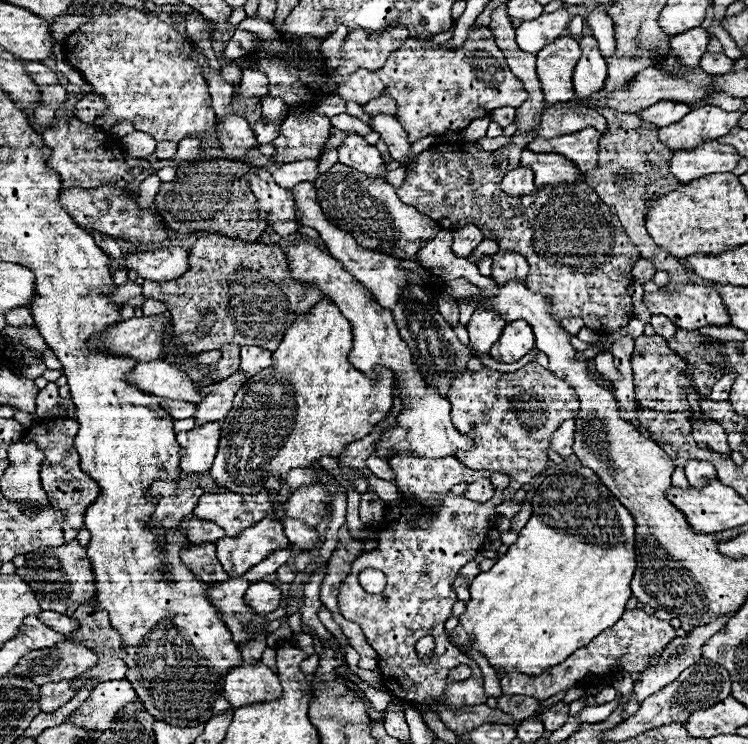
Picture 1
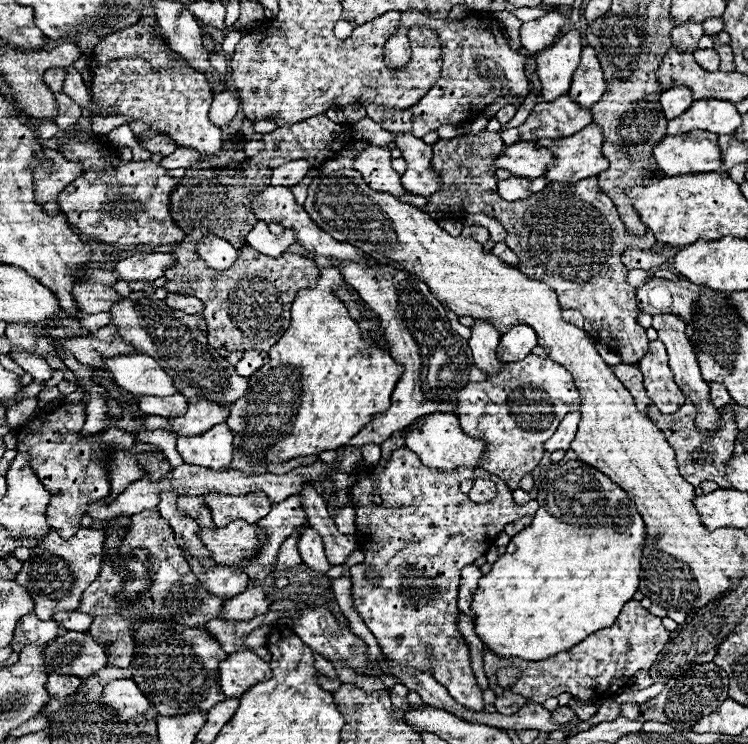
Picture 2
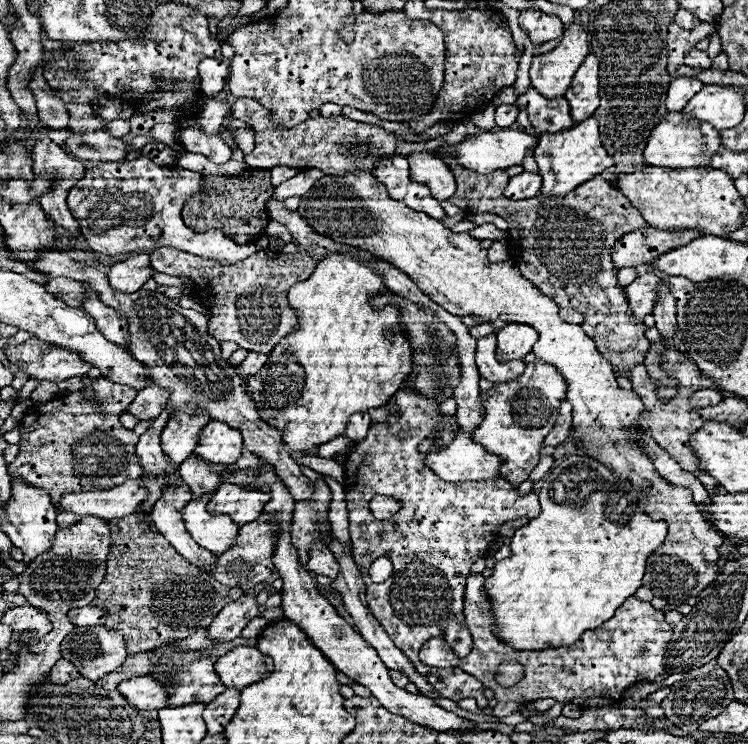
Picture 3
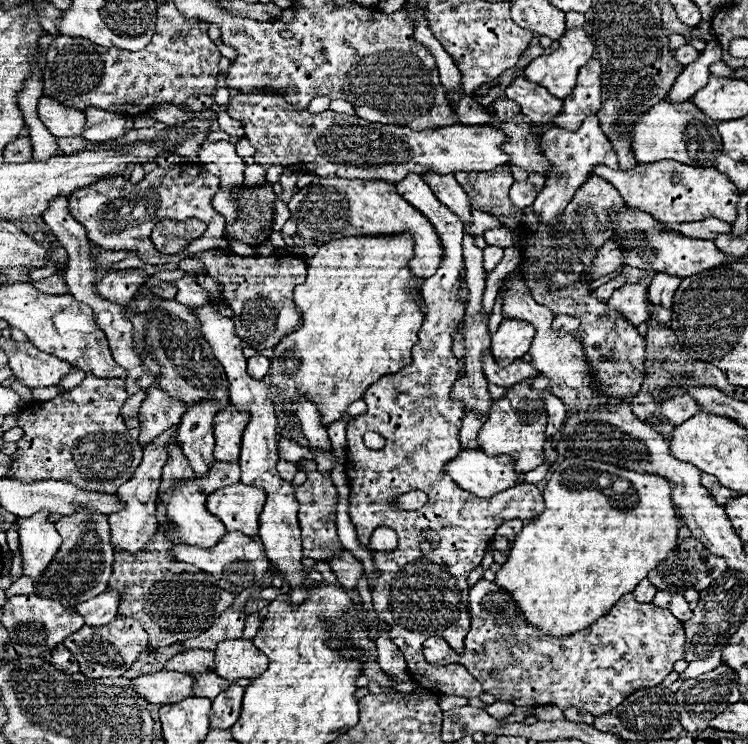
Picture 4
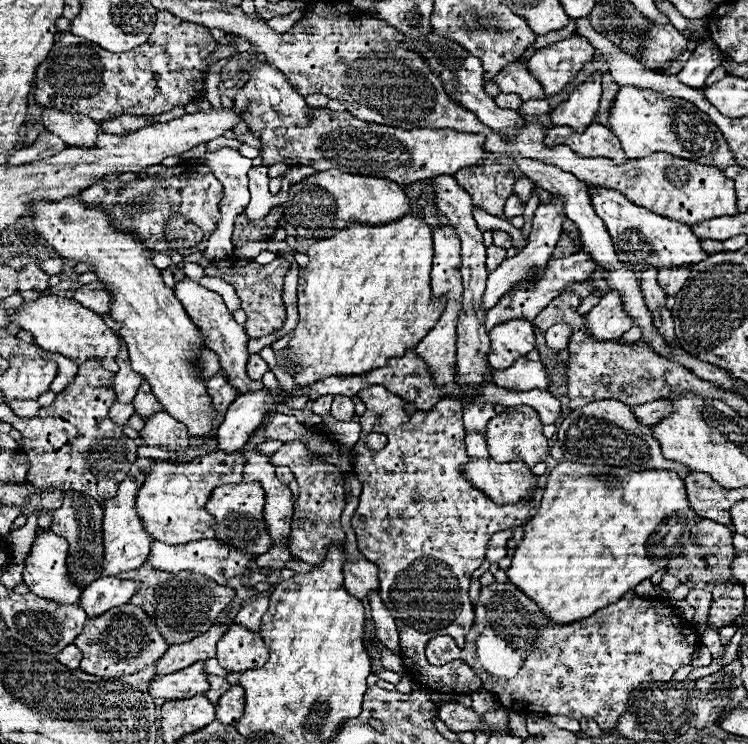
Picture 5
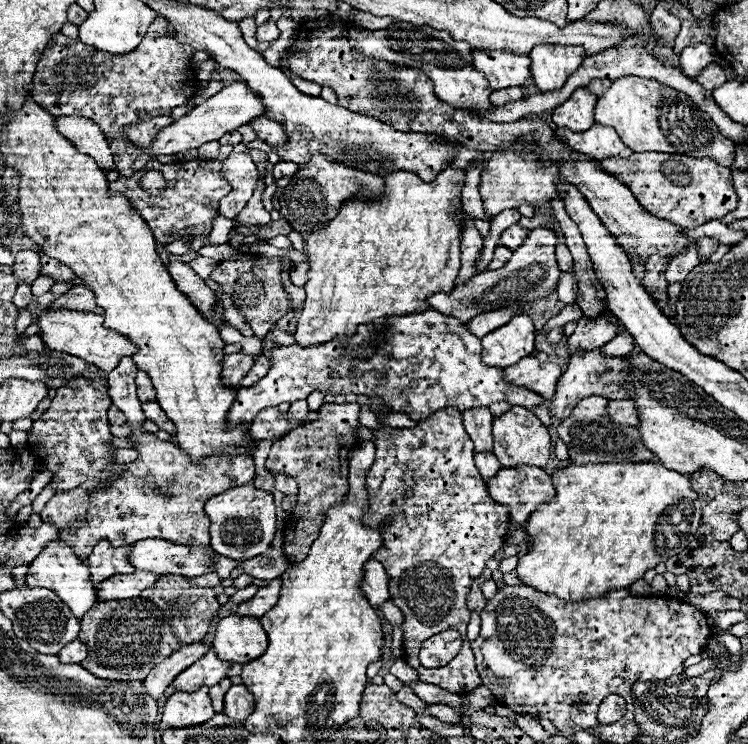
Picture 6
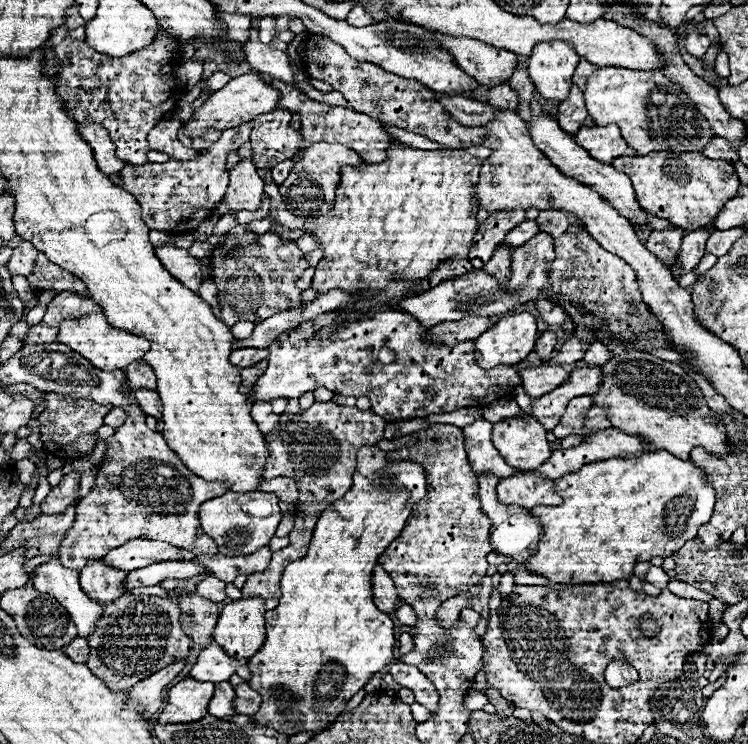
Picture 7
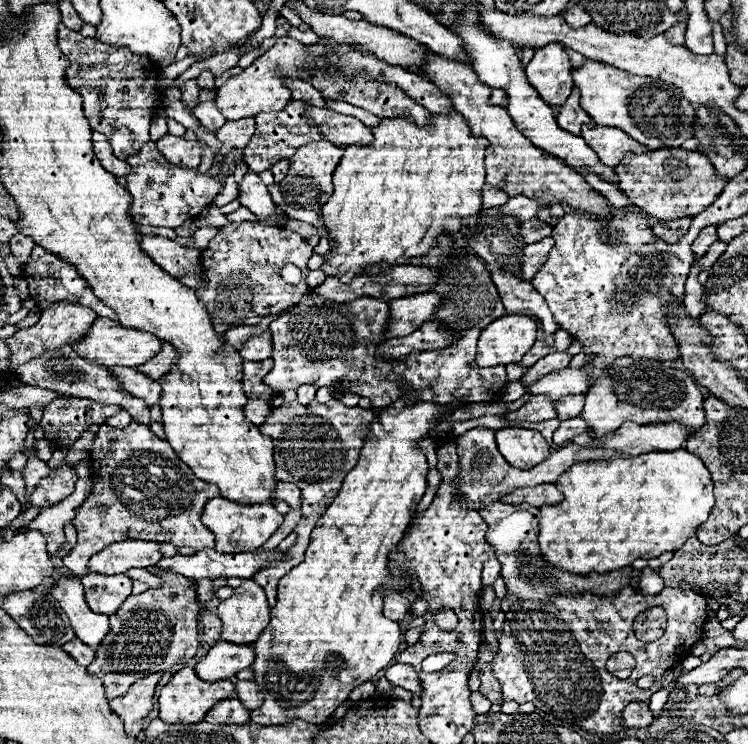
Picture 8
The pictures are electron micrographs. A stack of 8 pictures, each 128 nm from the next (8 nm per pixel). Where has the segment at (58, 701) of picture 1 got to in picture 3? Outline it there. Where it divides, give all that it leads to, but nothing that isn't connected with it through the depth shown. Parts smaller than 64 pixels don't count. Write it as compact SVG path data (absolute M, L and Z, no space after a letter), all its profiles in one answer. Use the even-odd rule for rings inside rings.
M58 660L56 666L50 670L52 684L68 684L68 682L72 682L76 678L80 678L80 674L76 672L76 666L68 664L66 660Z

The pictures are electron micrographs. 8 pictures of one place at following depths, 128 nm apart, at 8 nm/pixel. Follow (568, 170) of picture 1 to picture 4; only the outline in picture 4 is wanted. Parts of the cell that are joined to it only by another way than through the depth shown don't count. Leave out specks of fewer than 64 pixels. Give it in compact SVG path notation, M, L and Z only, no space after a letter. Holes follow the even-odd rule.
M274 92L236 94L234 98L230 98L228 114L244 126L244 138L248 138L250 144L256 148L256 164L338 164L312 166L316 168L314 172L320 176L396 182L402 180L408 172L490 172L500 164L510 164L510 156L502 150L502 144L508 140L508 136L494 126L454 124L438 130L414 132L404 126L384 126L380 122L370 122L360 116L336 114L332 110L326 110L320 116L310 112L296 112L290 104L284 104L280 94Z

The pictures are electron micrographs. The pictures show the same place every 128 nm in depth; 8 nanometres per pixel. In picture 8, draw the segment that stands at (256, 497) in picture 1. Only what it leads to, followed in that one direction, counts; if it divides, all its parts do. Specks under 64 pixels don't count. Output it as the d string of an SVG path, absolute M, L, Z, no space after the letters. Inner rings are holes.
M212 498L206 502L202 512L202 524L216 536L218 552L254 552L258 550L282 524L284 516L274 508L272 502L242 504L224 498Z

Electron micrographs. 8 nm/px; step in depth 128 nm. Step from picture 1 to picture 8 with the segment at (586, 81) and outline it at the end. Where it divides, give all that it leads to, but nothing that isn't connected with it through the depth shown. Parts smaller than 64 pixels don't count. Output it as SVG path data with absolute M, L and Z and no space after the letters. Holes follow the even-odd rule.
M572 90L572 96L566 100L566 104L560 106L560 112L556 116L558 124L562 130L570 132L570 134L580 134L580 126L582 124L590 124L592 118L580 108L580 94L578 90Z

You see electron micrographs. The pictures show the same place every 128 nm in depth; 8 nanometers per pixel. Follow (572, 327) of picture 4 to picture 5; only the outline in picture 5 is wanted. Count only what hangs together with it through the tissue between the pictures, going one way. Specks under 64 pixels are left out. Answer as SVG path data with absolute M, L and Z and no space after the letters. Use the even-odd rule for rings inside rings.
M558 322L552 328L548 328L544 336L546 336L546 344L552 350L566 350L568 348L568 338L572 336L572 328L564 322Z

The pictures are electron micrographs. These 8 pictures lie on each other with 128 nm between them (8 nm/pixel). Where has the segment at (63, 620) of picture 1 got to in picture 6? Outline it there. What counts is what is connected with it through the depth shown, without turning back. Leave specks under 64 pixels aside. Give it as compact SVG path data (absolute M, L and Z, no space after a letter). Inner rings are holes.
M132 572L132 574L116 574L108 580L94 586L98 602L112 602L112 600L128 600L140 596L140 590L150 588L156 582L154 572Z

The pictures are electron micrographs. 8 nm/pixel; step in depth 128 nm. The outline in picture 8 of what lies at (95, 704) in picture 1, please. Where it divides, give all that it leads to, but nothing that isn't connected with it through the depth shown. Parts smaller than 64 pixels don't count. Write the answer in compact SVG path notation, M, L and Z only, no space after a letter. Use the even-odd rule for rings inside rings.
M218 640L194 668L200 680L216 682L216 680L226 680L244 668L250 668L252 662L254 662L252 646Z

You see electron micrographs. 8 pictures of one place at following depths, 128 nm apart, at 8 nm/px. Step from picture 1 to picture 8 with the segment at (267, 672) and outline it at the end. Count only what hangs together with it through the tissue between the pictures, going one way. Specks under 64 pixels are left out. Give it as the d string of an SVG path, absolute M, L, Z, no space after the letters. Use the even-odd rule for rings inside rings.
M244 580L234 590L232 598L220 602L216 612L222 620L220 640L228 640L232 644L254 644L270 622L266 594L252 580Z

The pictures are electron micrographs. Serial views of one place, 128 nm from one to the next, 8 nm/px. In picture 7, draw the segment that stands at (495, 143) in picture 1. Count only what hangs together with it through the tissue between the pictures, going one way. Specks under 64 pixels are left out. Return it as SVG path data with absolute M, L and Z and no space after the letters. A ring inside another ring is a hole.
M440 32L434 34L440 44L448 48L448 52L452 52L458 66L486 88L506 84L520 64L518 54L510 50L496 48L472 38L452 38Z

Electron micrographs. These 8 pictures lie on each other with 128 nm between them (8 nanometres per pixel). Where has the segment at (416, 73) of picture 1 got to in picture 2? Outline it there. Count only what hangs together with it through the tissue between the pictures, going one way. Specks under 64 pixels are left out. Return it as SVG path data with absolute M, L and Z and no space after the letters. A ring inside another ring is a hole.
M406 10L402 12L402 26L396 36L388 40L384 46L384 58L388 68L404 68L410 62L412 50L408 42L408 30L412 26L426 26L434 28L440 46L442 46L442 76L438 82L428 90L424 98L420 98L418 104L406 110L382 110L378 104L362 102L368 116L378 122L388 132L410 132L416 138L426 136L428 132L438 130L442 124L460 126L468 118L474 118L478 112L484 110L484 106L492 104L496 98L520 98L520 102L528 96L528 80L524 76L524 60L526 56L520 52L514 52L506 38L502 36L502 30L498 26L498 20L494 22L492 16L486 14L470 14L464 20L458 20L454 24L448 24L446 20L434 20L428 14Z

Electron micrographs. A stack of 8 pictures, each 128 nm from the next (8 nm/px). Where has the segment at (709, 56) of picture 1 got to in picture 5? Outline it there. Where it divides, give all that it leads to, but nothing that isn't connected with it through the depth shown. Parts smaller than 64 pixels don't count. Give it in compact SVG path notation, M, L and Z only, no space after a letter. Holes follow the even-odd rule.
M652 24L646 36L648 38L644 42L644 48L638 52L640 54L638 60L654 72L668 68L672 60L676 60L682 52L688 50L688 40L672 24L666 26Z

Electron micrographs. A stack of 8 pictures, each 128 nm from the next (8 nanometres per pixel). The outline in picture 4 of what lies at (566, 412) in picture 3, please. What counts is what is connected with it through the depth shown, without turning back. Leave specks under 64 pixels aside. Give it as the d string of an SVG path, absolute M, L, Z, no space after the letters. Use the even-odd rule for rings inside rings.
M550 394L548 398L544 398L544 404L548 408L548 426L546 426L546 436L554 436L556 432L560 432L562 424L566 422L566 408L564 404Z

